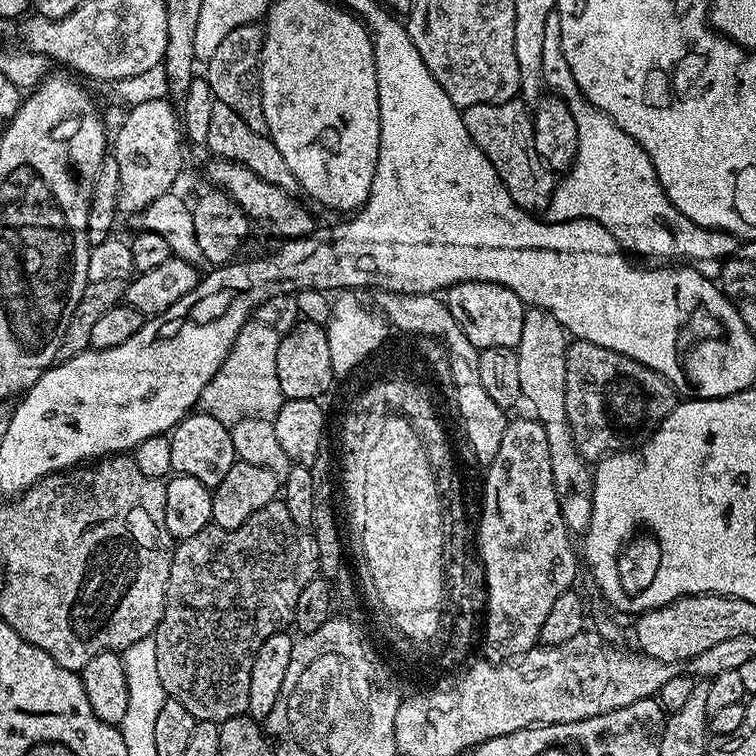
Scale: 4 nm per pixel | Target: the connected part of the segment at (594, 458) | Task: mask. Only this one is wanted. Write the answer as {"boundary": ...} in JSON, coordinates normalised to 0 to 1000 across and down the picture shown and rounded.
{"boundary":[[[758,448],[750,456],[747,479],[749,549],[762,593],[774,610],[792,611],[811,598],[835,594],[835,577],[845,571],[848,583],[858,582],[897,533],[894,515],[876,495],[828,468],[802,463],[802,458]]]}

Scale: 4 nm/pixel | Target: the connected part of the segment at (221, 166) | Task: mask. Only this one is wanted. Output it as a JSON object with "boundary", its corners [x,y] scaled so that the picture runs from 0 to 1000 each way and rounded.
{"boundary":[[[276,210],[275,238],[282,250],[296,254],[306,265],[312,267],[321,278],[329,292],[345,291],[362,311],[369,315],[385,315],[388,312],[409,312],[415,304],[413,286],[396,270],[388,255],[373,251],[336,230],[333,225],[325,225],[325,220],[311,217],[303,212]]]}

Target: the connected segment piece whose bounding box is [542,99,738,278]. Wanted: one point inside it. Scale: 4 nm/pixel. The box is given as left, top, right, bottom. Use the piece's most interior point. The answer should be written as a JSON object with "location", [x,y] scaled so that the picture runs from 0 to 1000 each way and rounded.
{"location":[810,238]}

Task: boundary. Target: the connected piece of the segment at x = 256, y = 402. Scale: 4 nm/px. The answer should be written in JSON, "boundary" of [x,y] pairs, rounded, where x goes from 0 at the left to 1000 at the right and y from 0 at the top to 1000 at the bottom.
{"boundary":[[[329,426],[320,431],[312,455],[304,468],[294,479],[288,495],[267,516],[263,544],[288,553],[288,558],[310,562],[316,556],[341,553],[360,556],[376,533],[376,522],[368,511],[368,458],[372,440],[357,437],[357,431],[347,431]]]}

